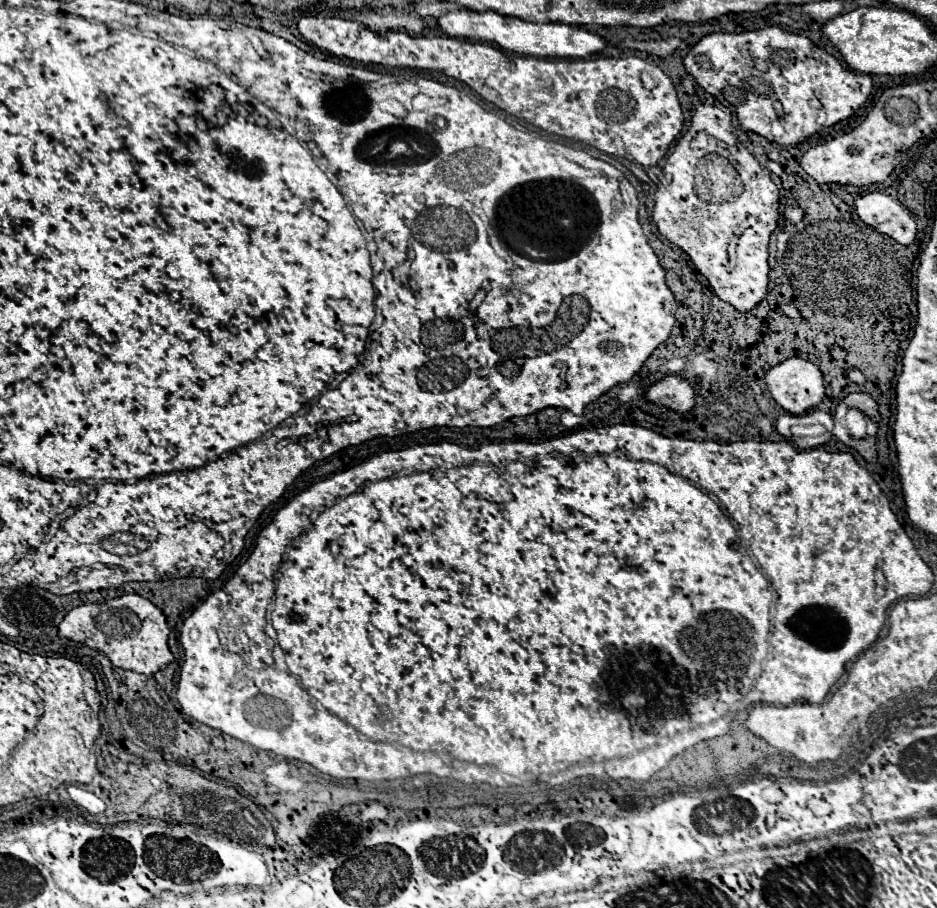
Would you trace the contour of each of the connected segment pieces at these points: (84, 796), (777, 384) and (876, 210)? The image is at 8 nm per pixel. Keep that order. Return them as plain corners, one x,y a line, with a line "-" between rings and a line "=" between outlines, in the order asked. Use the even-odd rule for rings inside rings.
68,786
68,794
70,794
70,798
78,804
78,806
82,806
84,810
88,810
90,814
100,814
100,812
104,812
104,808
106,808
106,804
96,796
96,794
92,794
90,790
84,790
84,788
80,788
80,786
=
788,358
766,372
774,400
790,414
804,414
824,398
822,372
800,358
=
868,192
856,198
854,208
860,220
868,226
874,226
878,232
888,234
904,246
914,242
916,222
908,214
908,208
902,206
898,200
882,192

